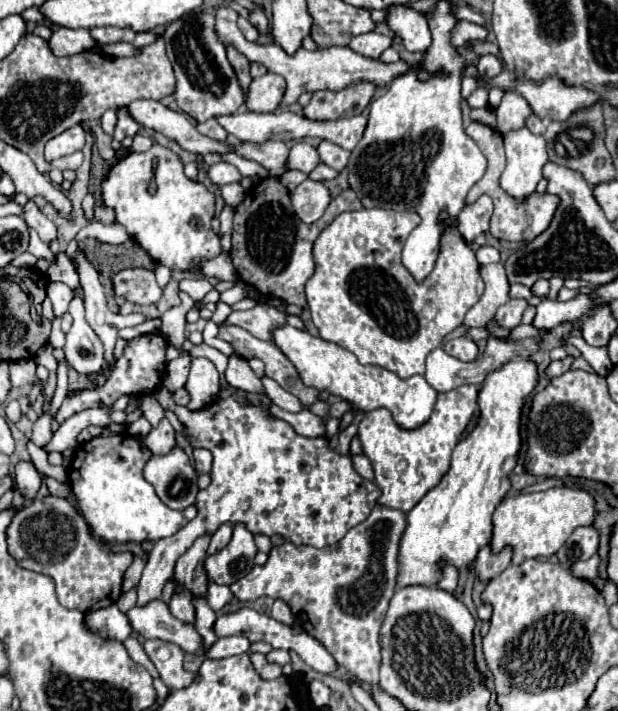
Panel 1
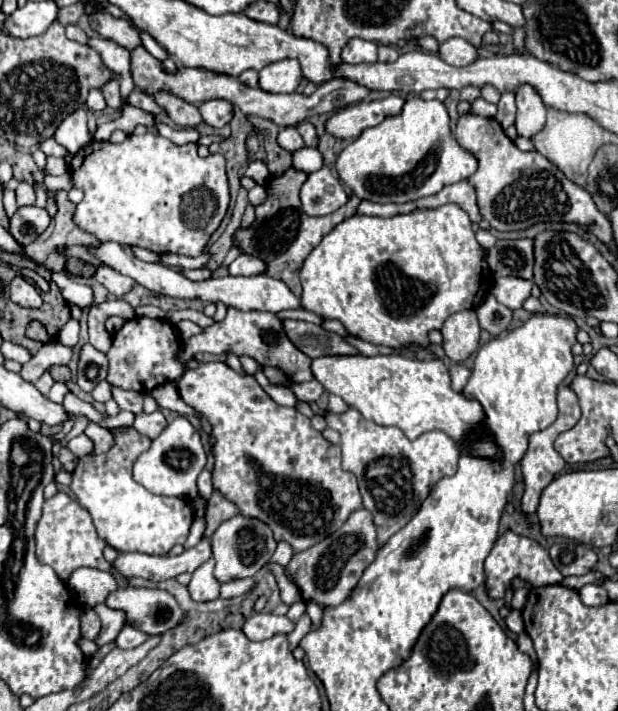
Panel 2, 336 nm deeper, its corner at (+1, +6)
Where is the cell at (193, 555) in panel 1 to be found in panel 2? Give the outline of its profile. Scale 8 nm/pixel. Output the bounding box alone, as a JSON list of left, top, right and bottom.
[205,489,239,537]

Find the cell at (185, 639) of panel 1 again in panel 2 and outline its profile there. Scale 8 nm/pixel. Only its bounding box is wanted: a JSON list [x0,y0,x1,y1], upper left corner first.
[93,603,125,647]

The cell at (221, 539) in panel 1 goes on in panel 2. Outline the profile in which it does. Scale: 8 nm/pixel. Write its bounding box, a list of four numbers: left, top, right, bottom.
[111,537,211,581]

